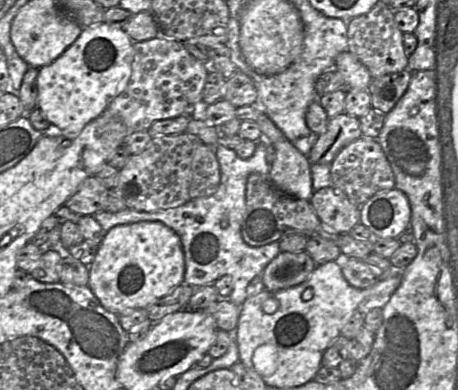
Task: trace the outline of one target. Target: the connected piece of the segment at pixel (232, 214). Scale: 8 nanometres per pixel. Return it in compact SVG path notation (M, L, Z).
M256 143L256 150L249 159L241 159L236 152L222 145L216 146L220 165L221 182L211 196L192 199L186 204L155 212L138 212L125 209L116 213L101 211L93 215L105 232L121 224L140 221L157 221L171 228L181 240L185 259L185 285L204 287L225 275L232 276L233 290L228 299L241 307L245 302L247 287L255 277L260 277L266 266L281 252L279 241L261 247L248 245L241 235L241 225L246 210L246 184L252 173L269 177L266 144Z

